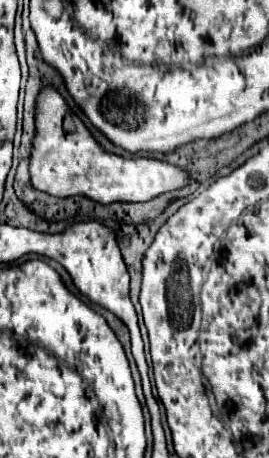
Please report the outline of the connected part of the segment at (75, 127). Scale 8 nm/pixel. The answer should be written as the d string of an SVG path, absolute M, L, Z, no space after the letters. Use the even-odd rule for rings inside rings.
M46 87L44 93L40 93L36 109L36 137L30 157L30 179L36 189L44 189L54 197L86 195L100 203L114 203L146 201L164 191L178 189L188 181L188 173L182 167L146 157L124 159L104 151L54 87Z

